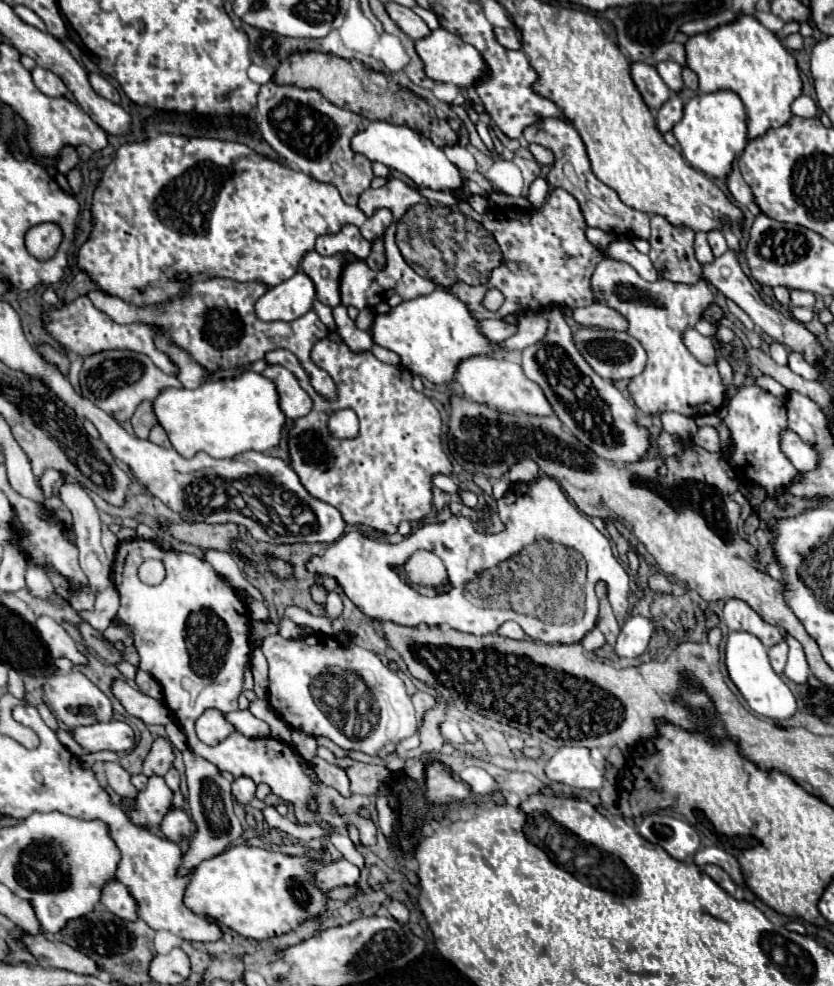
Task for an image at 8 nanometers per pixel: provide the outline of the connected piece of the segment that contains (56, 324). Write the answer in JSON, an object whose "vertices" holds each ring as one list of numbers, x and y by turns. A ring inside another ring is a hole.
{"vertices":[[78,297,76,301,62,305,58,309,54,309,54,307,46,309,44,311,44,327,64,349,68,349,80,357,90,357,92,353,100,353,100,351,108,351,108,349,130,349,130,351,148,355,156,363,156,367,160,367,164,373,172,373,172,375,178,373,176,365,168,359,168,355,164,355,162,351,158,351,154,347,152,327,148,327,144,323,118,325,112,319,108,319,102,311,98,311,90,303,88,297]]}

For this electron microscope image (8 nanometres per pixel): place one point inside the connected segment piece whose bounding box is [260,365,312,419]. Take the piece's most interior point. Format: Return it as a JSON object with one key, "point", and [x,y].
{"point":[294,400]}

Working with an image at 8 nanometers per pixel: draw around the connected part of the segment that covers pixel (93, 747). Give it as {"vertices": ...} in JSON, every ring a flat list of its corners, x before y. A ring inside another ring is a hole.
{"vertices":[[124,721,96,723,88,727,76,727,74,739,86,751,130,751,134,747,134,731]]}

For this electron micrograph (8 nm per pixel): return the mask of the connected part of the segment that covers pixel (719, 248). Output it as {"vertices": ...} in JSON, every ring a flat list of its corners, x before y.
{"vertices":[[712,229,712,231,708,231,708,243,710,243,712,251,714,251,714,257,722,255,722,253,728,249,726,239,724,239,724,235,722,235,720,229]]}

